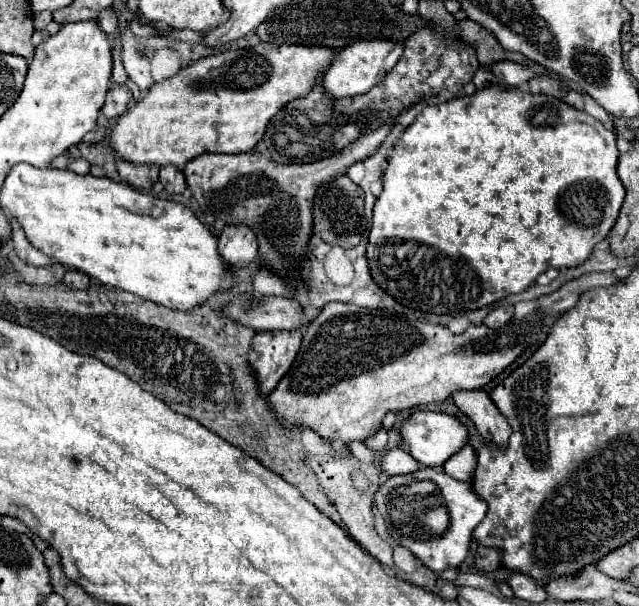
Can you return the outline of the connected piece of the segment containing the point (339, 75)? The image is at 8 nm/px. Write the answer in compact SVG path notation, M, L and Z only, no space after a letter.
M358 41L346 49L340 49L336 55L336 61L330 65L322 79L322 89L326 95L334 99L342 97L356 97L368 93L374 85L382 81L382 77L398 63L402 57L404 45L394 41Z

